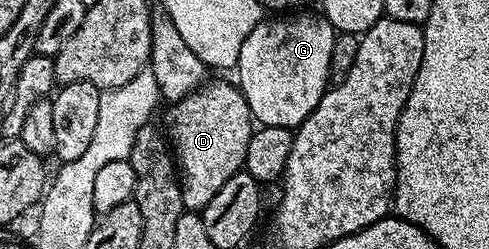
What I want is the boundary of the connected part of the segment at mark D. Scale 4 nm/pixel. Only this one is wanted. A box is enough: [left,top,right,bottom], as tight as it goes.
[168,81,254,211]

